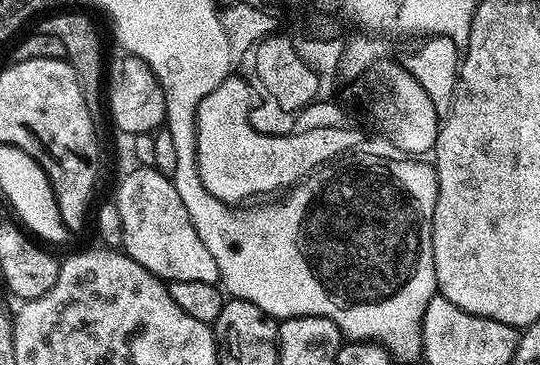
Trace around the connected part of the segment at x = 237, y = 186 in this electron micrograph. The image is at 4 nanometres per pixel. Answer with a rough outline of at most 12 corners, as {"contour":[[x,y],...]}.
{"contour":[[224,75],[195,114],[195,160],[213,197],[290,188],[339,159],[344,132],[275,136]]}

